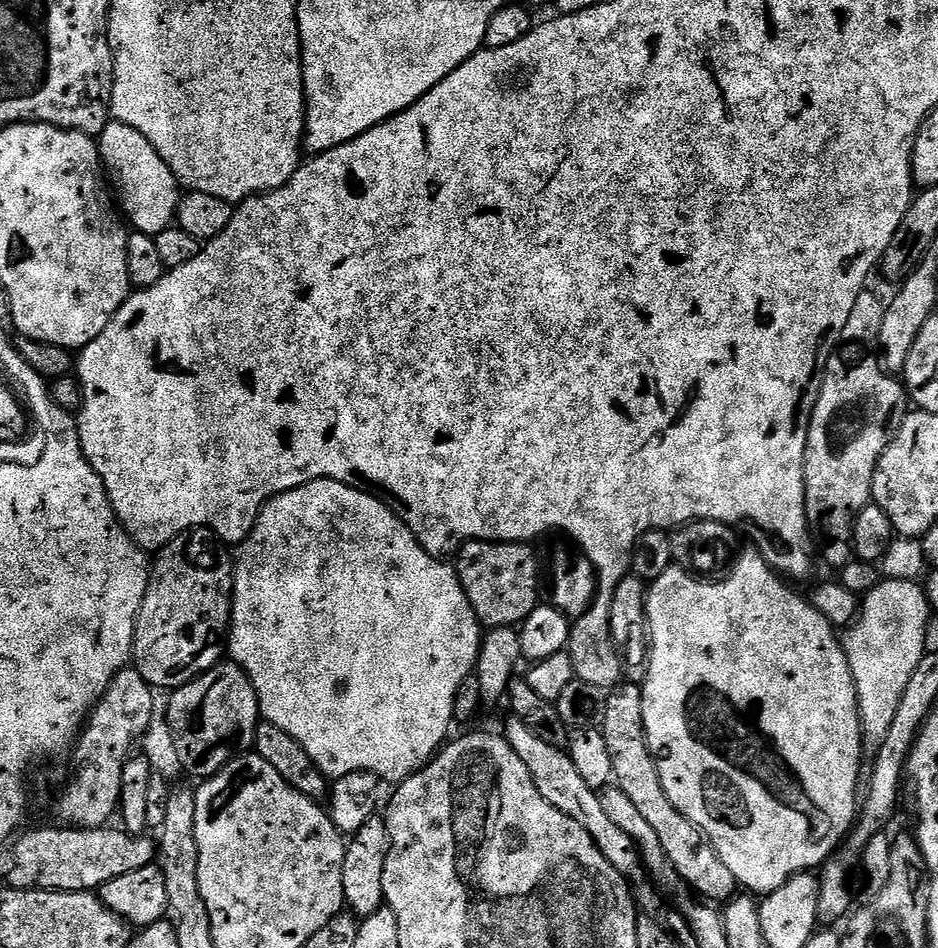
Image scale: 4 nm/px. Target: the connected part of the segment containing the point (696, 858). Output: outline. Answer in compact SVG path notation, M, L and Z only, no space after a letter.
M639 683L622 684L611 693L613 696L609 695L605 699L602 715L598 721L599 730L606 738L606 754L610 754L615 787L622 789L626 798L634 802L638 814L646 818L648 825L654 826L654 834L658 834L658 842L662 842L662 850L666 850L666 858L670 858L681 881L685 885L688 883L693 888L691 889L693 893L701 892L696 894L703 897L705 901L727 901L738 888L734 874L726 870L714 846L704 837L700 828L694 826L694 822L687 820L672 805L670 798L666 798L666 790L662 790L662 782L658 778L656 759L648 748L648 741L644 739L641 685Z

